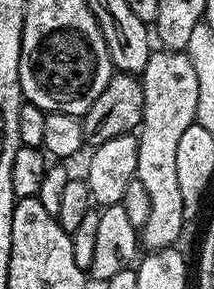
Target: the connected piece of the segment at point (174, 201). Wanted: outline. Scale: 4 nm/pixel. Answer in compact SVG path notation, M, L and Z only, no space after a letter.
M152 50L141 72L145 109L139 123L137 138L137 169L135 178L145 185L149 197L149 217L141 228L141 243L147 251L175 247L183 235L181 185L177 178L177 148L185 129L193 125L197 113L197 69L182 51Z

